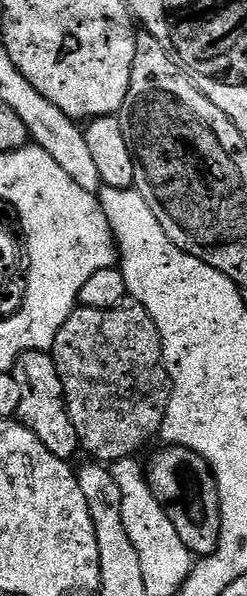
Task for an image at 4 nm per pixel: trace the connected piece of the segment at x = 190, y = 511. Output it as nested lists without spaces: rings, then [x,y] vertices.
[[[164,445],[151,458],[151,463],[146,463],[145,473],[147,484],[155,493],[157,500],[168,514],[169,520],[177,528],[177,533],[185,548],[195,556],[206,556],[213,553],[221,536],[221,504],[219,503],[219,486],[215,483],[215,473],[211,471],[211,465],[204,458],[197,456],[191,450],[180,446]]]

